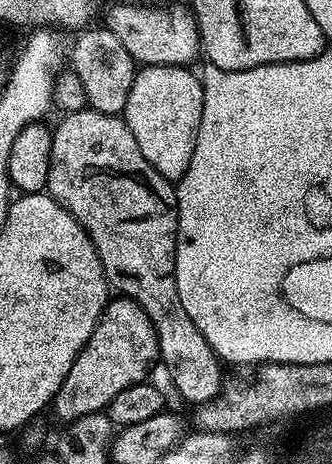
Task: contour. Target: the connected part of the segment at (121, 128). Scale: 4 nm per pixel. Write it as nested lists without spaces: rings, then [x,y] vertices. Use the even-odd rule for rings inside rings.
[[[87,108],[75,114],[66,114],[63,119],[63,122],[58,127],[55,125],[52,130],[52,156],[50,157],[50,167],[48,168],[46,190],[50,197],[56,199],[88,232],[88,236],[100,256],[100,264],[106,273],[107,283],[113,289],[115,286],[118,289],[115,291],[121,297],[129,298],[131,302],[135,302],[148,316],[151,324],[154,325],[154,334],[158,337],[158,358],[160,362],[166,365],[166,374],[170,377],[171,384],[178,389],[179,396],[186,402],[198,402],[197,404],[211,402],[212,399],[222,393],[224,385],[222,369],[224,369],[224,366],[218,357],[218,353],[211,348],[208,340],[204,340],[200,328],[196,328],[196,324],[192,324],[192,320],[188,320],[188,314],[184,312],[184,308],[180,304],[180,298],[176,292],[176,284],[174,283],[174,242],[178,238],[178,196],[175,183],[168,181],[164,176],[160,176],[160,172],[156,172],[156,168],[152,168],[152,164],[148,164],[148,160],[144,160],[144,156],[140,156],[140,147],[136,145],[132,132],[127,128],[125,121],[119,115],[101,114]]]

